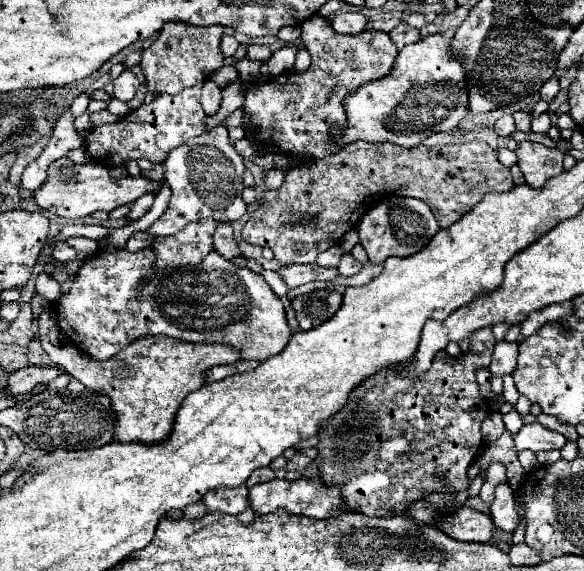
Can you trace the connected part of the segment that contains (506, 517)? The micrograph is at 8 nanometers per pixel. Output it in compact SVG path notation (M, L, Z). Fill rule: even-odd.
M498 484L494 490L494 502L490 506L494 524L500 530L514 532L518 526L518 514L514 508L514 490L508 484Z

